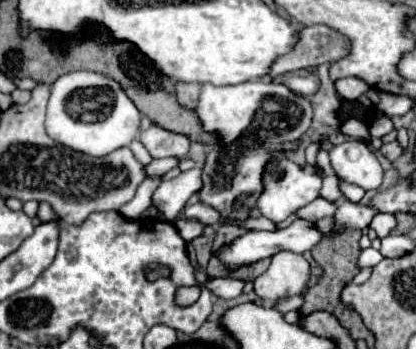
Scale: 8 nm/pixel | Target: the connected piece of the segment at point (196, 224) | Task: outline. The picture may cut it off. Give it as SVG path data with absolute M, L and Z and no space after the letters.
M177 219L175 221L175 227L179 231L179 235L185 239L185 241L193 241L197 237L203 235L203 229L207 227L207 223L199 221L199 219Z

